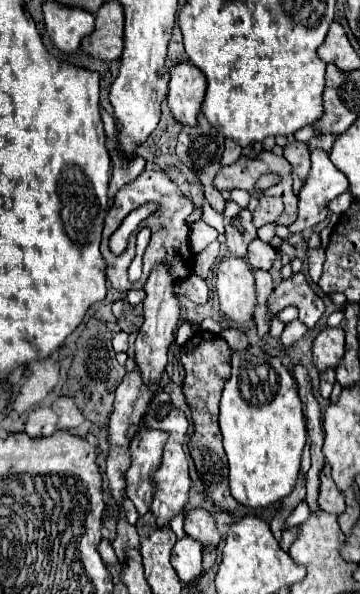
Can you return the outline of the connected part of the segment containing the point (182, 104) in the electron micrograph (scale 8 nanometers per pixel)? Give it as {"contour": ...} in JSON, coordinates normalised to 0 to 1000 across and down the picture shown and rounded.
{"contour":[[[500,104],[472,114],[472,155],[467,178],[489,205],[511,212],[544,212],[544,195],[556,189],[572,158],[567,125],[528,104]]]}

